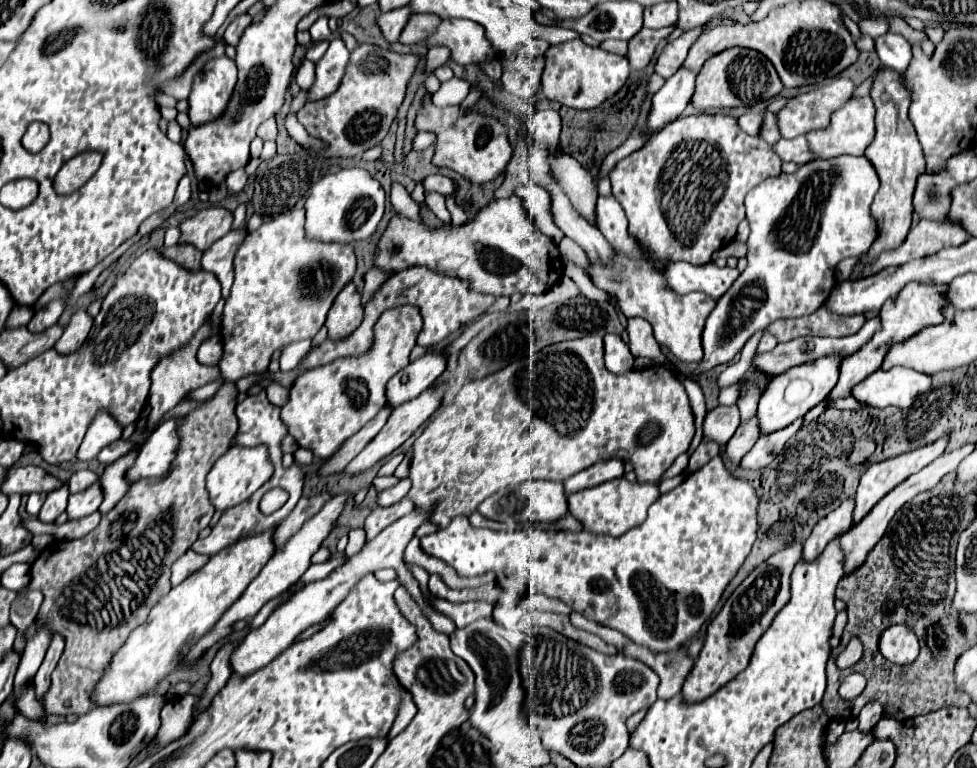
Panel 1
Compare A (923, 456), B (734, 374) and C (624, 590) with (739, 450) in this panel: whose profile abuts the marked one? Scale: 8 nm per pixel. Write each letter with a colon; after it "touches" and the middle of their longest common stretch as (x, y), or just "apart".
A: apart
B: apart
C: touches (724, 459)

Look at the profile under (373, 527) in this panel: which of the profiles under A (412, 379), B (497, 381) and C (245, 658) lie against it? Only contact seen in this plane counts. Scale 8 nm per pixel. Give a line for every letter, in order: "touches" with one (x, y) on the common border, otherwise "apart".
A: apart
B: touches (411, 500)
C: touches (391, 523)

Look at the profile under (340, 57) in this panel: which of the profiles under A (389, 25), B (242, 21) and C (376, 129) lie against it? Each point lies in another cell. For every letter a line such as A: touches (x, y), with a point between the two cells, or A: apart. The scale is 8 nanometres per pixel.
A: apart
B: apart
C: touches (337, 86)

